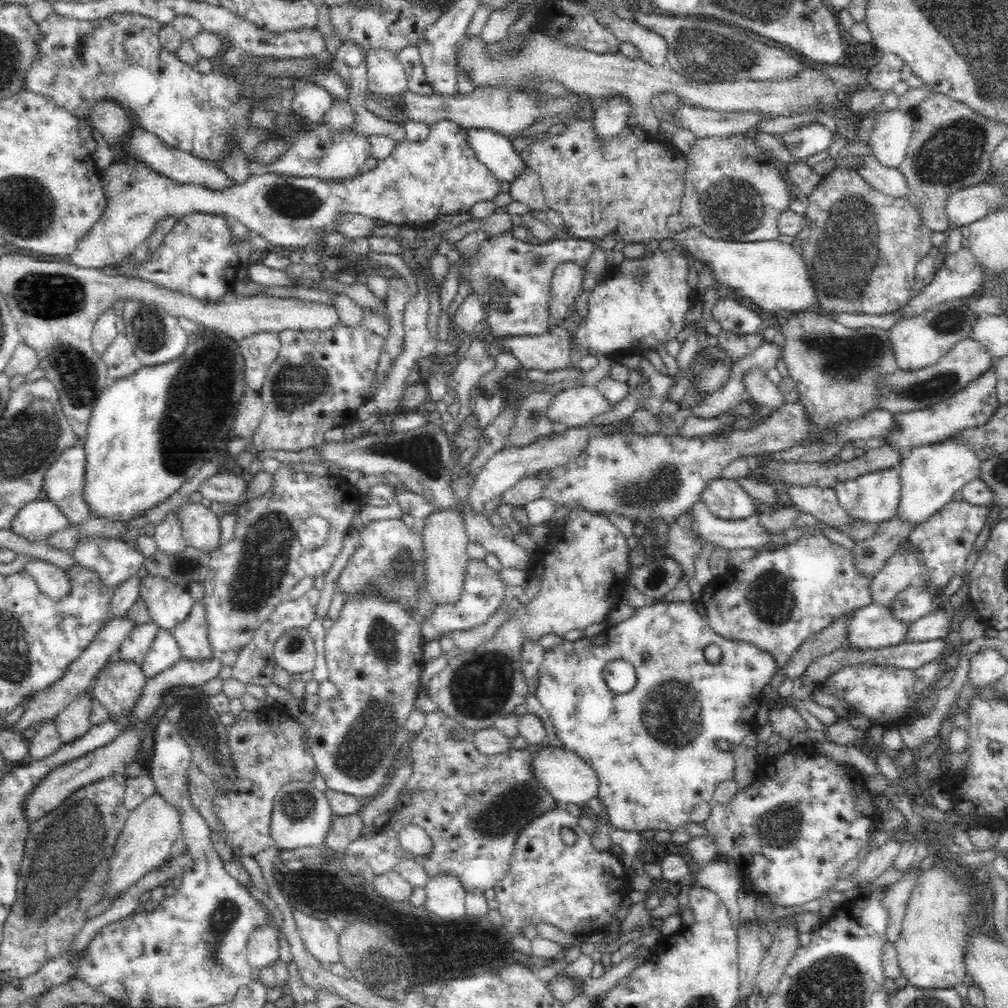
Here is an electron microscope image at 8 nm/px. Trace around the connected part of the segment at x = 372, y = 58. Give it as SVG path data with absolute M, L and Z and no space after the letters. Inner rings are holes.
M382 47L364 48L364 62L369 92L393 95L408 89L403 64L395 52Z

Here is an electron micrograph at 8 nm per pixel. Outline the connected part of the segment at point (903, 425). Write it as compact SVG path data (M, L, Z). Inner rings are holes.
M993 364L986 372L982 372L976 380L972 380L966 388L955 392L954 396L950 396L950 398L927 408L895 415L898 430L894 430L894 434L884 443L890 443L890 445L894 445L900 451L904 451L920 445L946 440L946 438L950 438L958 429L972 428L974 425L986 424L986 420L994 414L994 410L999 406L995 393L997 383L997 370L995 370Z

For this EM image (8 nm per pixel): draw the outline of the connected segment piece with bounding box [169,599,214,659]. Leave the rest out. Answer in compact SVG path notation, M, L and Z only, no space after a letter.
M199 599L190 607L188 616L169 630L171 637L179 646L182 659L199 659L214 655L207 644L207 630L202 599Z

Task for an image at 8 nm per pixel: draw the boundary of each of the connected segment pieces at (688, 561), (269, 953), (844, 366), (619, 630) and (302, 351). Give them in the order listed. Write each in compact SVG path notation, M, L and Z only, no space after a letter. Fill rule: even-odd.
M690 512L680 516L676 524L666 531L666 544L663 554L682 563L685 574L693 573L694 557L702 548L701 544L687 534L687 520Z
M262 926L250 934L245 954L251 968L260 972L279 962L278 936L274 928Z
M798 309L781 312L779 316L782 317L782 322L777 324L776 328L785 337L785 346L782 348L783 359L788 368L789 377L796 384L798 401L805 405L806 411L815 424L822 428L842 420L864 416L867 412L874 410L874 394L876 394L874 384L882 380L886 374L900 370L894 363L886 330L876 326L848 328L819 310Z
M658 600L644 607L637 608L631 618L617 626L607 628L598 635L593 636L590 634L589 637L576 641L564 640L562 644L546 649L544 660L539 666L533 688L535 696L539 699L546 712L548 712L550 720L552 720L559 743L563 744L566 749L575 752L597 776L597 798L601 800L601 806L604 806L604 810L606 810L608 822L610 821L610 824L619 830L638 830L650 835L652 832L659 830L674 832L682 829L686 824L702 823L706 820L706 817L710 816L716 784L736 776L743 758L739 750L722 751L718 748L716 742L723 739L733 745L737 745L739 748L743 738L749 732L753 732L756 726L755 716L761 701L761 692L764 690L764 686L770 682L776 670L776 663L769 654L758 650L751 644L737 642L736 640L726 640L712 632L708 624L706 624L705 618L699 614L692 601L674 602L670 605ZM710 644L717 645L722 652L722 658L716 664L706 660L704 655L704 649ZM616 659L632 663L637 674L637 682L634 688L630 692L626 692L626 694L612 692L603 677L606 663Z
M361 307L361 319L355 325L336 321L327 329L283 328L279 333L281 348L274 365L268 370L261 396L265 412L253 432L253 444L257 451L288 450L288 452L315 448L324 444L324 432L334 427L345 427L357 420L357 410L368 400L380 352L388 338L387 315L370 307Z

